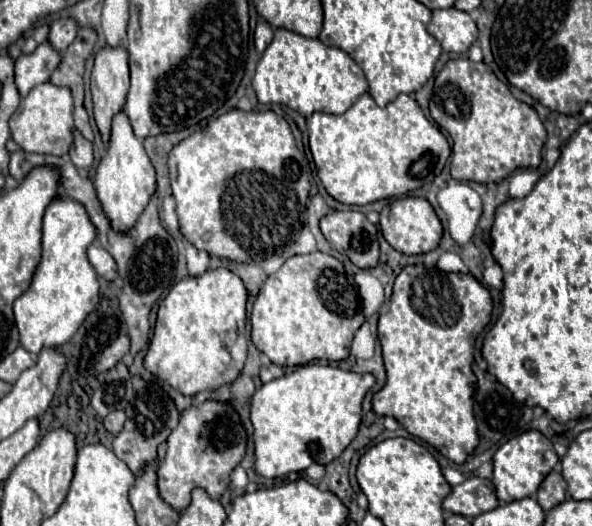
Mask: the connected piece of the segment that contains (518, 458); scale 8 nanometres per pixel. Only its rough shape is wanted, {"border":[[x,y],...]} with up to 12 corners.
{"border":[[537,430],[493,456],[501,502],[533,496],[559,458]]}

